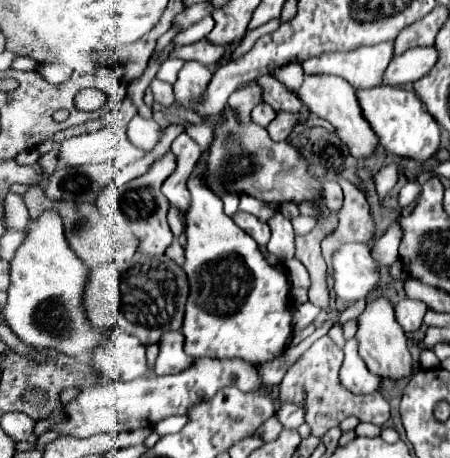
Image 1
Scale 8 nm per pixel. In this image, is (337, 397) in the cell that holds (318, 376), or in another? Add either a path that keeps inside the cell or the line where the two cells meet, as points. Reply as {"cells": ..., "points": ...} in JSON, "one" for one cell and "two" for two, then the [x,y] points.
{"cells":"one","points":[[336,393]]}

